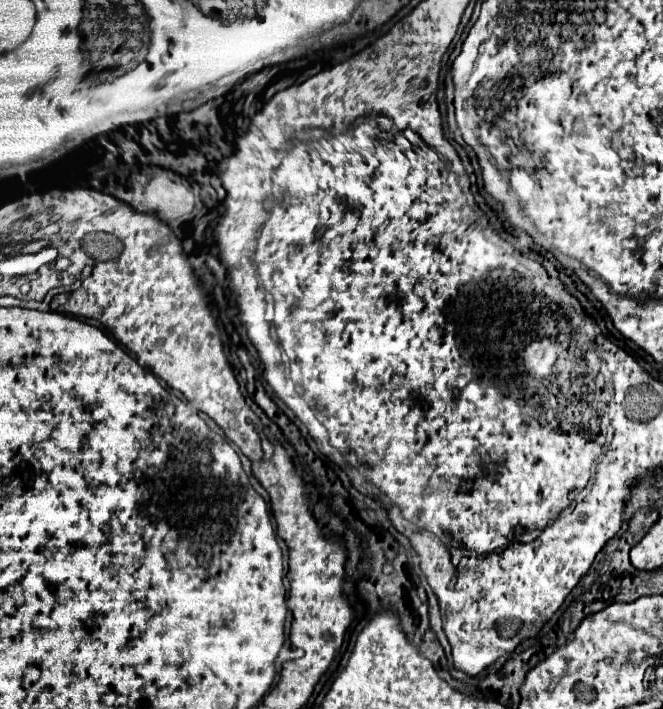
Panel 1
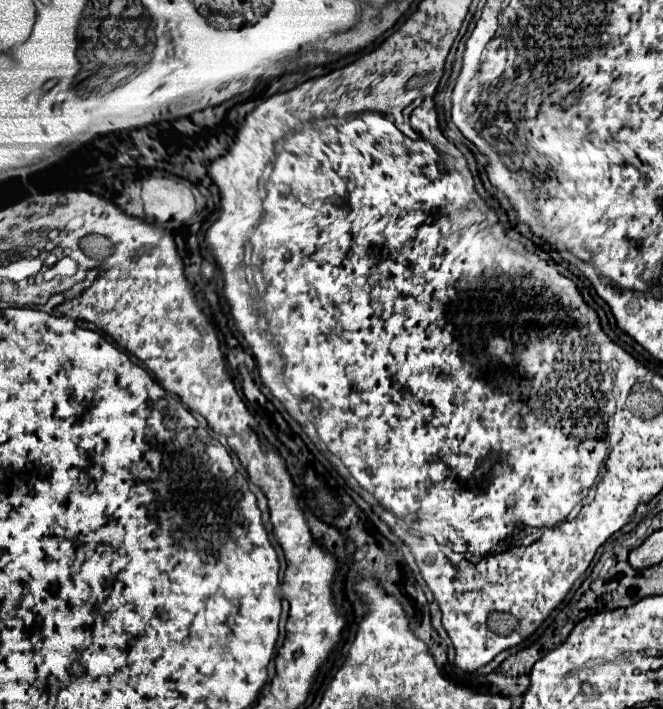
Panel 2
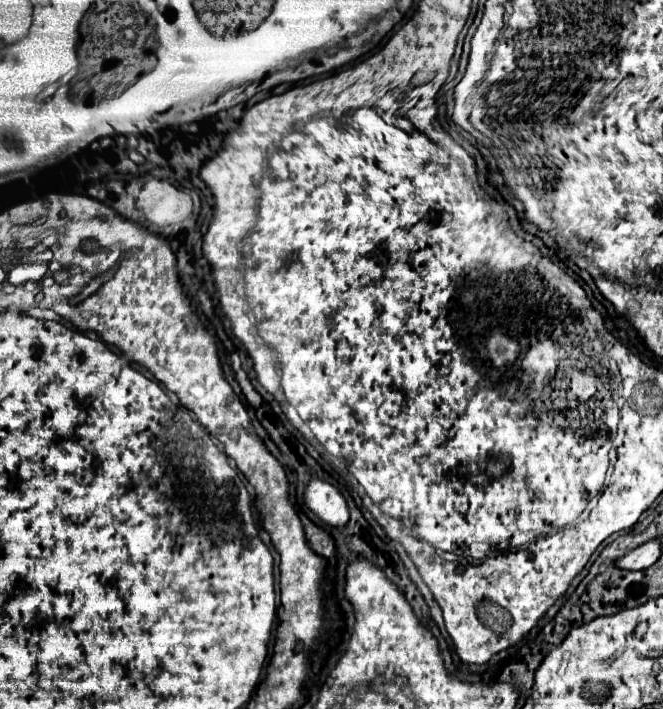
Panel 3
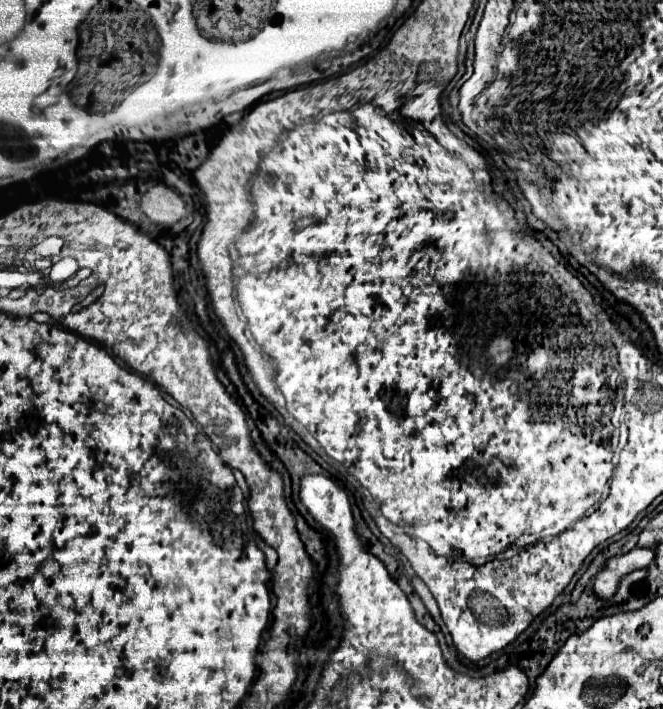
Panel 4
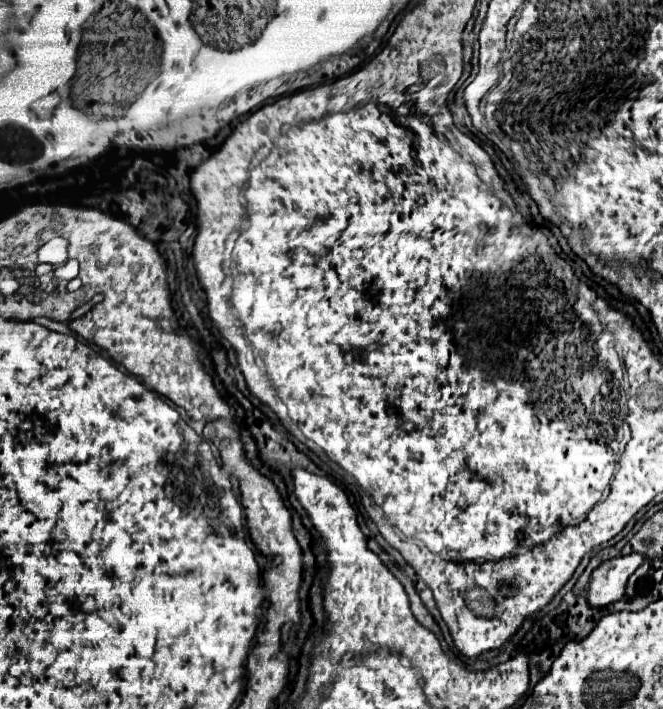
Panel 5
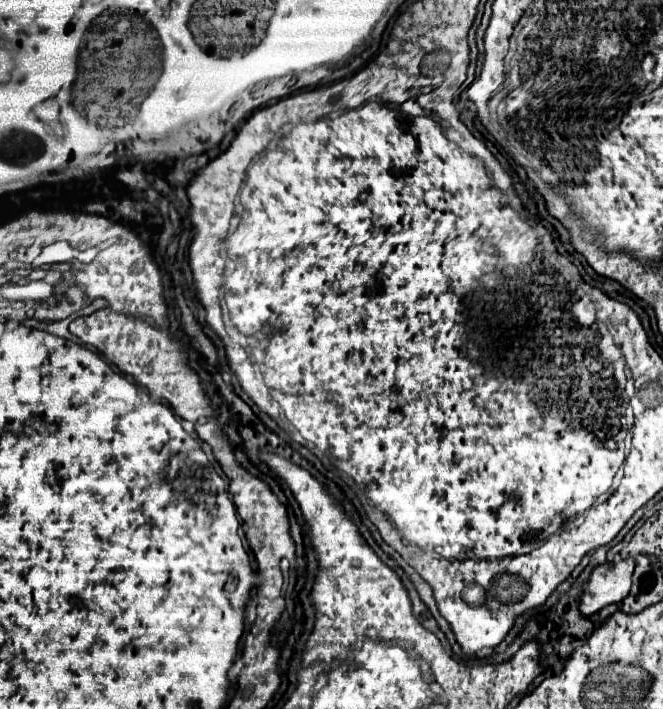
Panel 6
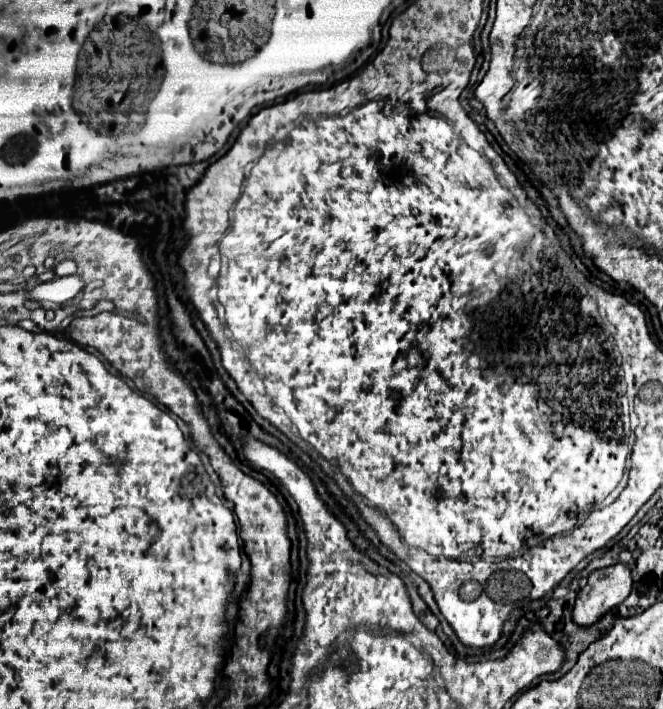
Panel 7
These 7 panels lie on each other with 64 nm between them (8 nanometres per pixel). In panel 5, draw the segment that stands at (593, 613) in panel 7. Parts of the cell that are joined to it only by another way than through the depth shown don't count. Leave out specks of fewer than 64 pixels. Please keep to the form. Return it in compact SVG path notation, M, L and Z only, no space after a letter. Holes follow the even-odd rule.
M632 552L626 556L616 556L606 562L602 562L594 572L590 580L588 590L588 602L592 606L606 606L622 598L624 584L628 582L628 576L644 564L646 556Z

